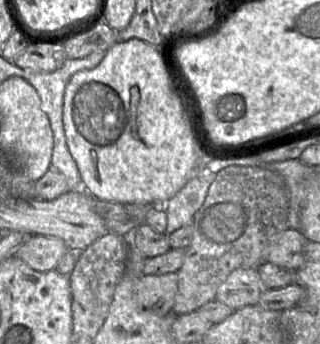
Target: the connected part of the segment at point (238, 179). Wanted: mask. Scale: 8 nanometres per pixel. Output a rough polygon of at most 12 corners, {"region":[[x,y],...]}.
{"region":[[217,173],[192,219],[171,313],[266,263],[289,229],[283,175]]}

